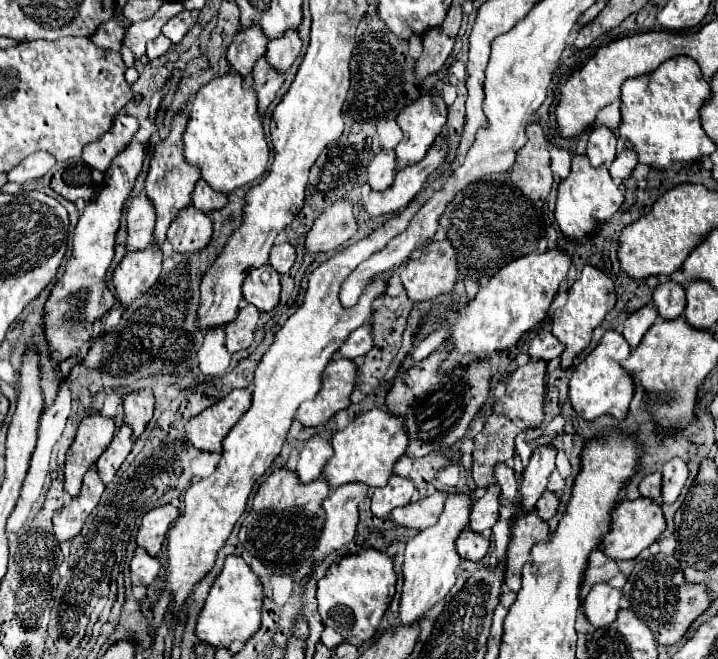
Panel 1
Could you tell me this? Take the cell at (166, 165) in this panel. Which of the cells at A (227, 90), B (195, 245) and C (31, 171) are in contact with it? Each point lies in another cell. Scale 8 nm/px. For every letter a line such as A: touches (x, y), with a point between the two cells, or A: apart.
A: touches (186, 160)
B: touches (175, 219)
C: apart

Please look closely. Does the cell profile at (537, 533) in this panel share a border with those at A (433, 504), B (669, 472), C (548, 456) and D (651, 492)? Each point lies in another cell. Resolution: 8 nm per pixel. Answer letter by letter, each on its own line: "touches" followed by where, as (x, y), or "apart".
A: apart
B: apart
C: touches (523, 507)
D: apart

